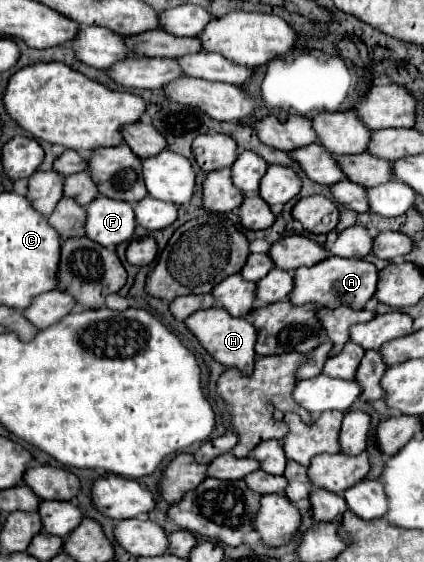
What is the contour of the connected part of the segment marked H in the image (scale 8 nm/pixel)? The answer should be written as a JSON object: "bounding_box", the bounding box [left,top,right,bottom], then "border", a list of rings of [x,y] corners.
{"bounding_box":[187,307,257,375],"border":[[[211,307],[205,311],[197,311],[187,317],[187,327],[193,331],[193,335],[201,341],[201,345],[225,367],[237,367],[245,375],[253,373],[253,365],[257,359],[255,353],[255,343],[257,343],[257,333],[253,323],[247,317],[231,317],[227,309],[223,307]]]}

